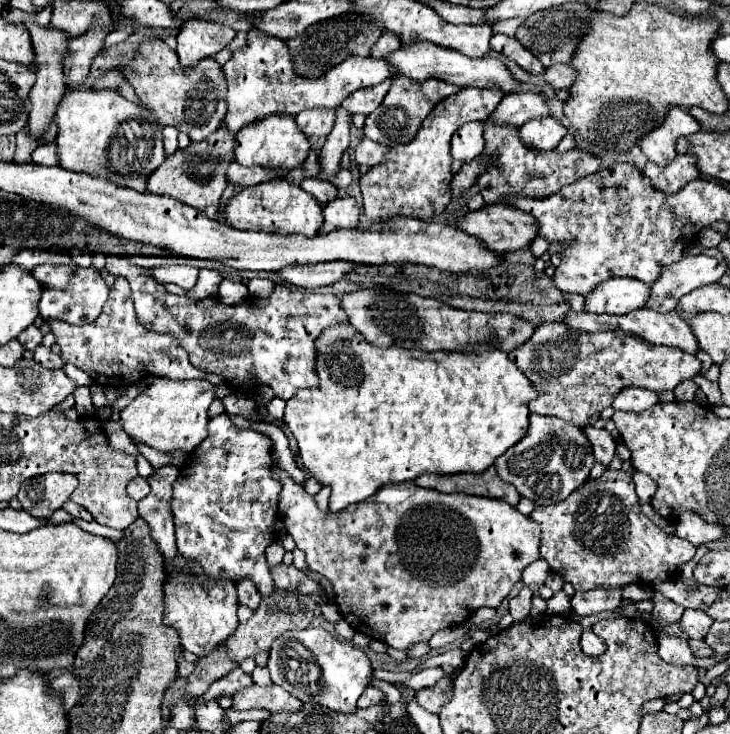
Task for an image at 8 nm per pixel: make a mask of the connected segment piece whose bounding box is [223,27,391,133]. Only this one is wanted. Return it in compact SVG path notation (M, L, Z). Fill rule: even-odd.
M251 27L247 31L247 43L233 53L231 61L227 61L223 69L227 77L227 89L229 89L227 115L223 123L233 133L237 133L245 123L253 123L273 113L297 115L299 111L313 109L313 107L335 109L337 105L341 105L345 95L361 87L377 85L383 79L391 77L389 65L383 59L375 59L375 57L349 57L317 79L299 77L293 69L287 43L259 31L257 27Z

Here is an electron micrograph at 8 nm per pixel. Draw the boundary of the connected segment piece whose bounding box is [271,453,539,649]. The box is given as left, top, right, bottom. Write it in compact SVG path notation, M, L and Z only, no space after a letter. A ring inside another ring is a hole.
M275 453L273 455L273 465L271 465L271 475L273 479L277 479L281 483L281 493L279 493L279 513L283 517L283 523L287 527L287 533L293 537L293 541L297 543L297 547L301 551L305 551L307 555L307 565L311 571L317 571L319 575L323 575L325 579L331 581L335 593L337 593L337 605L341 615L345 617L347 623L351 623L351 627L359 633L365 633L373 639L379 639L395 649L407 649L419 641L429 641L431 635L439 629L447 629L447 627L457 627L459 623L463 623L465 619L469 619L473 615L475 609L479 607L499 607L501 601L509 595L511 587L521 579L523 569L533 563L539 557L539 527L531 517L521 515L513 505L501 501L501 499L491 499L491 497L477 497L477 495L465 495L465 493L439 493L435 489L423 489L417 487L413 481L405 481L399 483L387 483L385 487L379 487L377 493L373 495L373 499L367 499L365 503L353 503L347 509L339 511L339 513L331 513L331 511L321 511L315 503L315 495L309 495L305 491L303 485L295 483L291 479L291 475L287 471L283 471L277 461L275 461Z

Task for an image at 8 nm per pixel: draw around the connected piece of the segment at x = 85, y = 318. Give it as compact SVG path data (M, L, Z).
M93 267L77 269L77 275L73 277L73 283L65 291L45 287L45 291L41 295L41 301L39 301L39 315L43 319L47 319L47 317L61 319L61 321L67 321L71 325L93 323L101 315L107 297L109 297L109 287L107 287L105 279L101 277L101 273L97 269L93 269Z

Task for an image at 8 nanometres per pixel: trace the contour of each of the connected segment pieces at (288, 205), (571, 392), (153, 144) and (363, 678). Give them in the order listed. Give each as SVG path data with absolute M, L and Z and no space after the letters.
M277 177L273 181L245 187L235 197L231 197L225 205L225 219L231 227L243 231L263 231L279 235L301 233L305 237L313 237L323 225L323 211L317 199L305 193L299 185L293 185L283 177Z
M563 321L539 323L531 339L513 349L509 357L539 391L539 397L529 403L529 411L555 415L577 427L589 425L591 415L609 407L625 387L643 387L649 391L675 389L679 381L691 379L701 371L701 361L693 353L652 345L627 331L573 331Z
M73 89L65 93L65 103L57 109L55 125L59 129L57 133L57 145L59 145L59 165L75 171L75 173L87 173L95 179L105 179L115 185L125 185L135 191L145 191L147 177L163 163L165 151L161 143L161 131L163 125L155 119L155 113L145 107L127 101L119 91L113 89Z
M321 627L283 633L271 645L267 667L273 683L285 687L303 703L321 703L341 713L351 713L357 709L357 699L369 685L369 677L373 673L369 657L359 647L339 641L333 633Z

